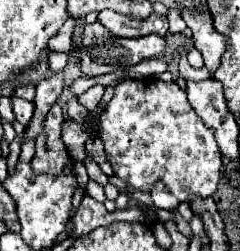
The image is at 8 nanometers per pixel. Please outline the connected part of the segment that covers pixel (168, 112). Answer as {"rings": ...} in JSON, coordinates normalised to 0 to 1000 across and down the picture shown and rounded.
{"rings":[[[521,311],[488,335],[463,406],[438,422],[438,446],[413,470],[413,550],[438,574],[446,637],[471,661],[488,709],[554,741],[563,757],[621,765],[654,725],[679,725],[721,781],[754,805],[796,805],[804,781],[863,789],[904,757],[913,677],[921,677],[921,598],[896,566],[888,518],[821,462],[804,422],[779,398],[771,359],[729,327],[679,319],[554,319]]]}

